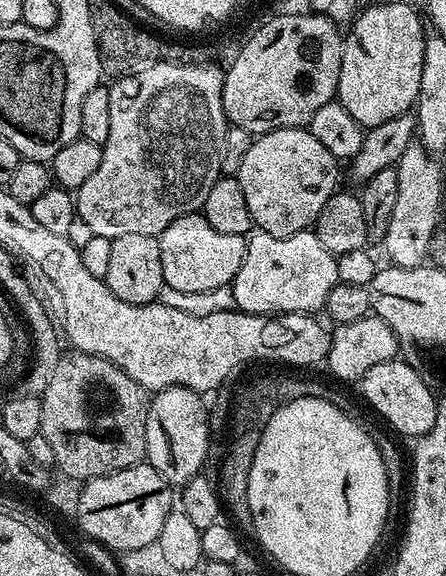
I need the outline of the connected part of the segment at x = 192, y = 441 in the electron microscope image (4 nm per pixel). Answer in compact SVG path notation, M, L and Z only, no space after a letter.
M172 386L156 391L149 399L145 456L148 465L157 469L173 488L198 477L209 454L209 414L201 398L204 397L191 388Z

